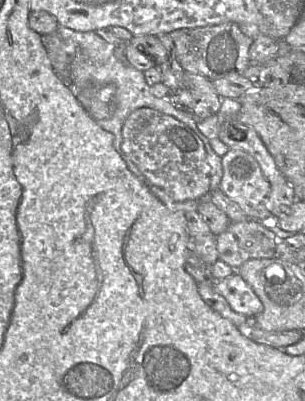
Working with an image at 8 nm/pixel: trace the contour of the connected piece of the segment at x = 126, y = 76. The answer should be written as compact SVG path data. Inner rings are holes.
M58 25L56 32L62 39L74 43L78 48L74 64L71 67L71 87L75 91L82 90L86 87L101 87L106 84L114 84L116 86L115 107L112 116L108 119L96 122L102 129L114 135L113 146L126 163L128 169L139 181L145 183L150 192L172 212L197 211L199 201L187 200L184 202L176 202L162 188L150 184L131 159L124 153L121 148L121 143L122 127L124 122L132 111L140 107L153 108L164 114L173 116L189 126L194 132L199 132L197 127L198 120L193 118L189 113L178 109L173 102L170 102L165 98L157 98L152 95L150 92L150 86L145 81L144 72L135 69L124 61L118 60L114 55L115 46L103 40L96 32L79 32L60 25Z

